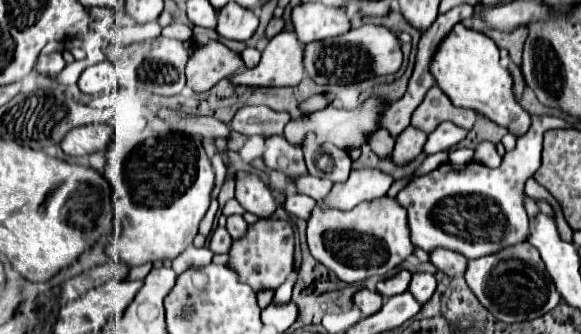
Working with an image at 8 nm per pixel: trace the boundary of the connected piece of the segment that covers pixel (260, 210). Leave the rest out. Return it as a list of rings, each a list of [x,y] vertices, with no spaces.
[[[239,170],[235,176],[235,182],[237,182],[235,198],[247,212],[257,214],[259,218],[267,218],[275,212],[277,204],[273,200],[273,194],[257,174]]]

